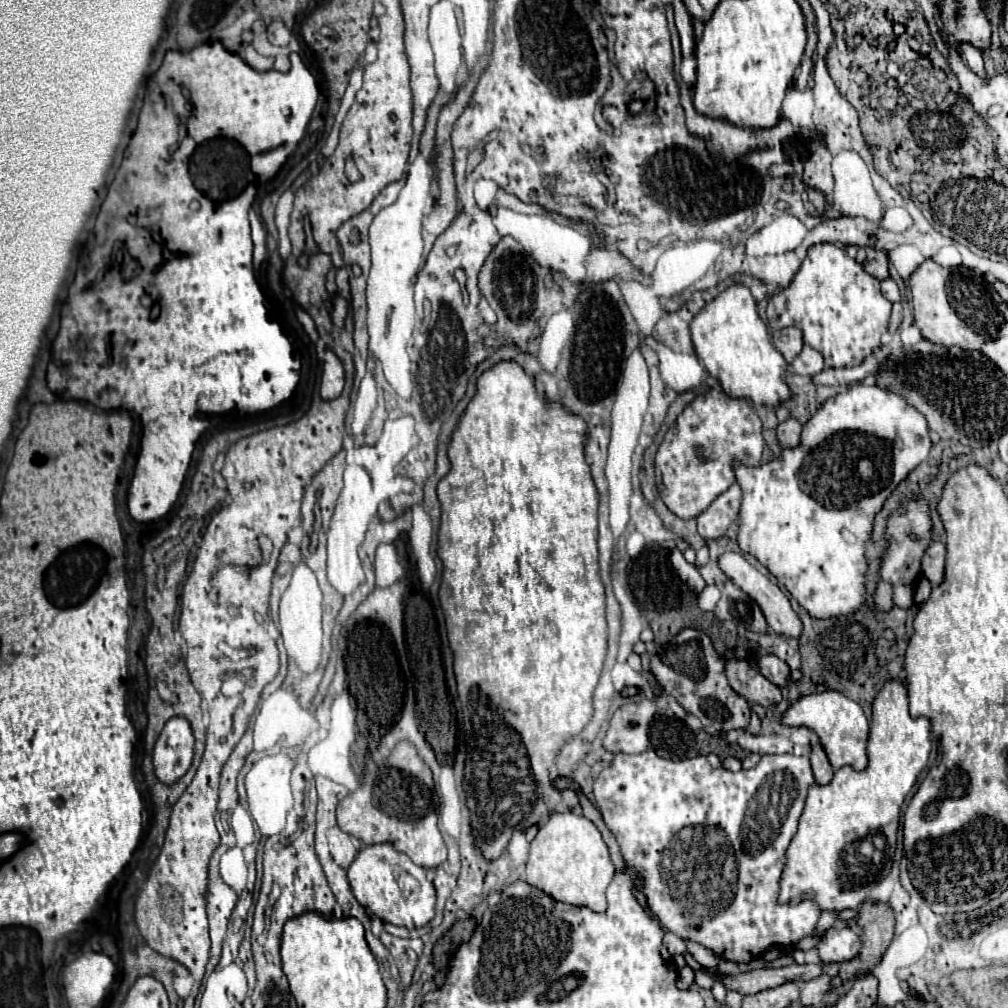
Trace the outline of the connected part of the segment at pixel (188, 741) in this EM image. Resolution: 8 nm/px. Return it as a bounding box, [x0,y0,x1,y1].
[152,716,194,786]

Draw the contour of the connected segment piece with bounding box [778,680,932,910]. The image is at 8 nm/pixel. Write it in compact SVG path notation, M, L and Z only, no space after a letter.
M886 680L872 702L868 766L860 772L844 766L834 772L830 784L814 784L810 788L798 832L786 850L788 862L782 874L778 902L794 904L814 898L822 910L844 910L858 908L868 898L876 880L890 872L897 846L900 806L928 764L932 750L930 732L932 724L928 718L912 718L908 714L906 684Z

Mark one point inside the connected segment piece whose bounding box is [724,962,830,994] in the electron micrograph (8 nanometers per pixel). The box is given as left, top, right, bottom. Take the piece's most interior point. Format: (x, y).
(757, 980)

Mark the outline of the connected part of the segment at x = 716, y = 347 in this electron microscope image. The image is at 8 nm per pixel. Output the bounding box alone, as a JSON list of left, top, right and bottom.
[690,284,790,406]

